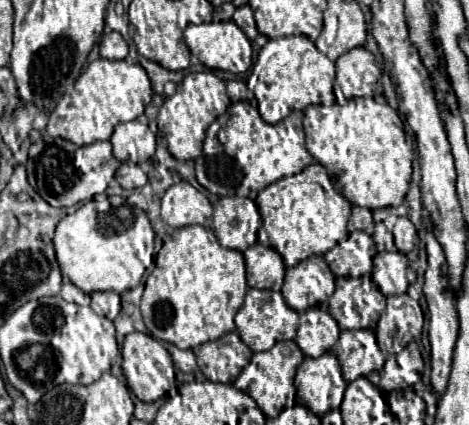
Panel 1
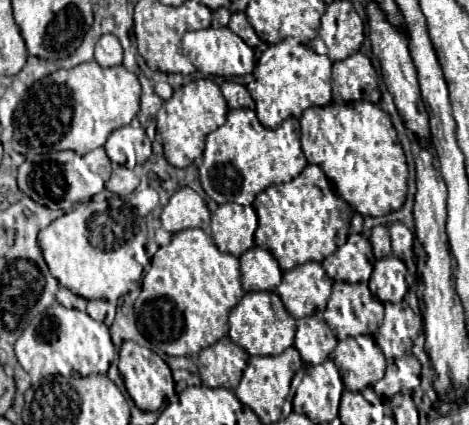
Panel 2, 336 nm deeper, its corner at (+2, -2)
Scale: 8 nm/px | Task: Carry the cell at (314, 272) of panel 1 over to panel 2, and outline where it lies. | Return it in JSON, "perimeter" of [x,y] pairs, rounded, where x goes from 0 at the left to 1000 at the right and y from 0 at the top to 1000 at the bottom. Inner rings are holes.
{"perimeter":[[[657,614],[610,638],[588,689],[597,694],[614,736],[627,751],[640,751],[695,727],[708,673],[710,661],[699,656],[687,624]]]}

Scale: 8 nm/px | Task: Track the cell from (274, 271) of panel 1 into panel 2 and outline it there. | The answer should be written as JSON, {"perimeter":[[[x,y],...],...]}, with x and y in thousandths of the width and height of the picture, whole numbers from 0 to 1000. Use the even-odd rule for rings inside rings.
{"perimeter":[[[537,581],[512,605],[512,642],[520,685],[584,685],[601,656],[584,600],[554,581]]]}

